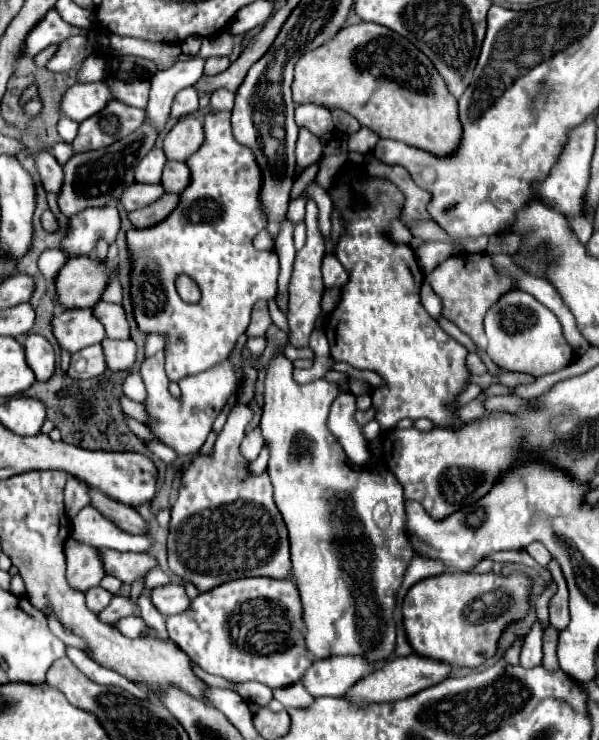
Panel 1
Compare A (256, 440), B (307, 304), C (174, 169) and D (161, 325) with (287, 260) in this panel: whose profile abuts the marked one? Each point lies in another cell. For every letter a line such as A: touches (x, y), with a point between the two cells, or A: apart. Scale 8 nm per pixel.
A: apart
B: touches (289, 282)
C: apart
D: touches (278, 272)

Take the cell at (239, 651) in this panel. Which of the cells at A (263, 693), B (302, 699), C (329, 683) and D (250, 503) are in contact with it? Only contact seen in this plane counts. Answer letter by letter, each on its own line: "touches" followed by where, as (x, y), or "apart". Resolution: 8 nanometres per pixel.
A: touches (231, 680)
B: touches (287, 686)
C: touches (307, 670)
D: touches (244, 577)

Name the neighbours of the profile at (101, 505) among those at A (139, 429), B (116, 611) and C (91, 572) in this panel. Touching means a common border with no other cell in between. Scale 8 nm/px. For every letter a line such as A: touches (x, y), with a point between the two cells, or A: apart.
A: apart
B: apart
C: apart

